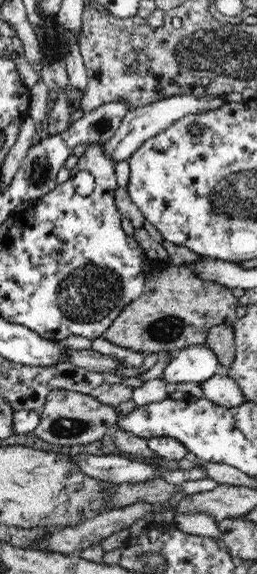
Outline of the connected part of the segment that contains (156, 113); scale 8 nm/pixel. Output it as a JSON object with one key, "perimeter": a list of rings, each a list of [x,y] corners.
{"perimeter":[[[182,95],[160,99],[137,110],[128,111],[113,138],[101,143],[105,158],[114,162],[127,161],[147,139],[167,130],[185,115],[209,112],[221,107],[225,102],[224,96]]]}

